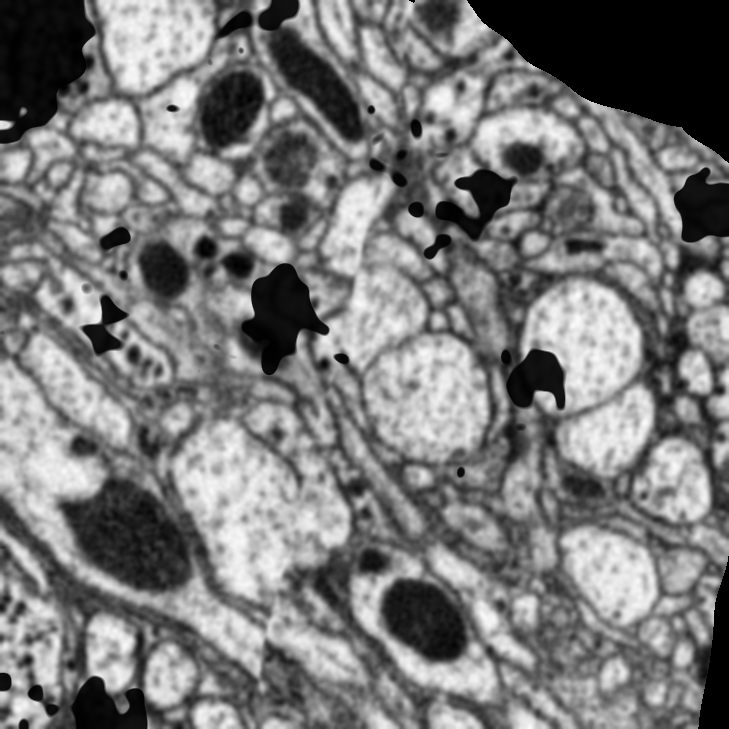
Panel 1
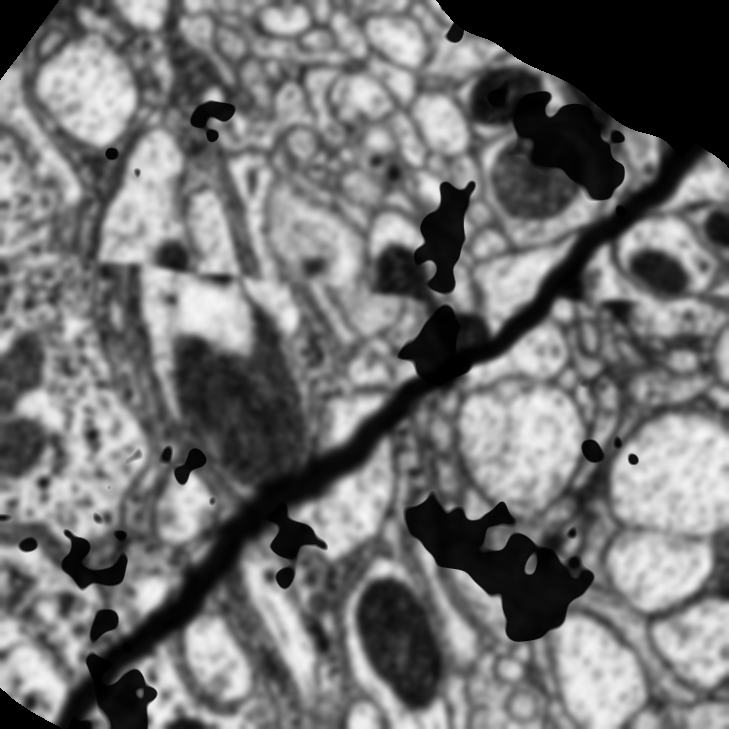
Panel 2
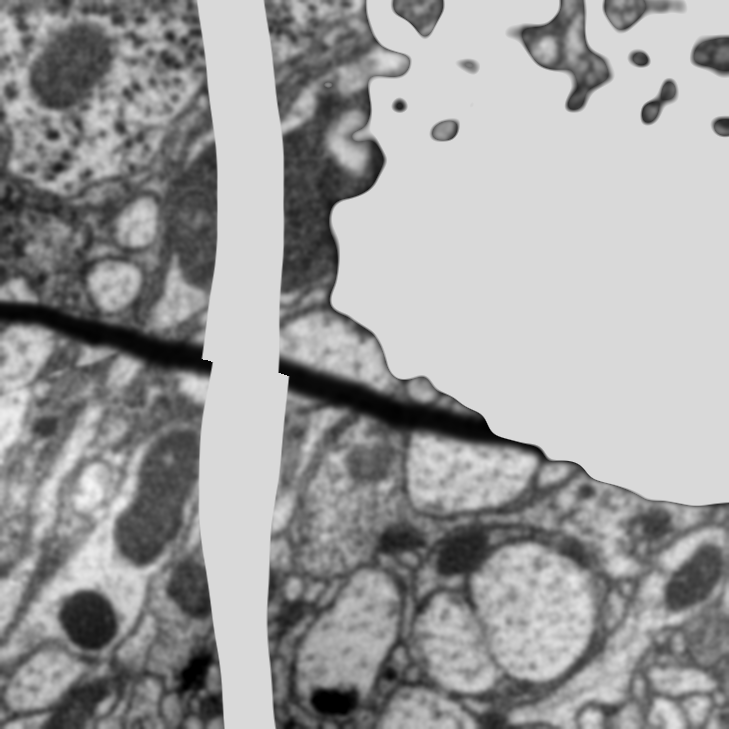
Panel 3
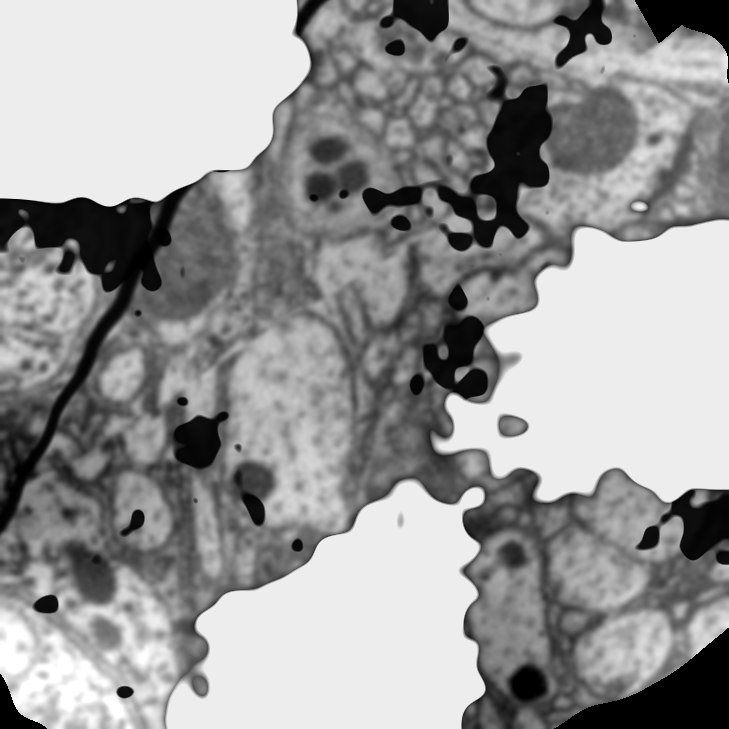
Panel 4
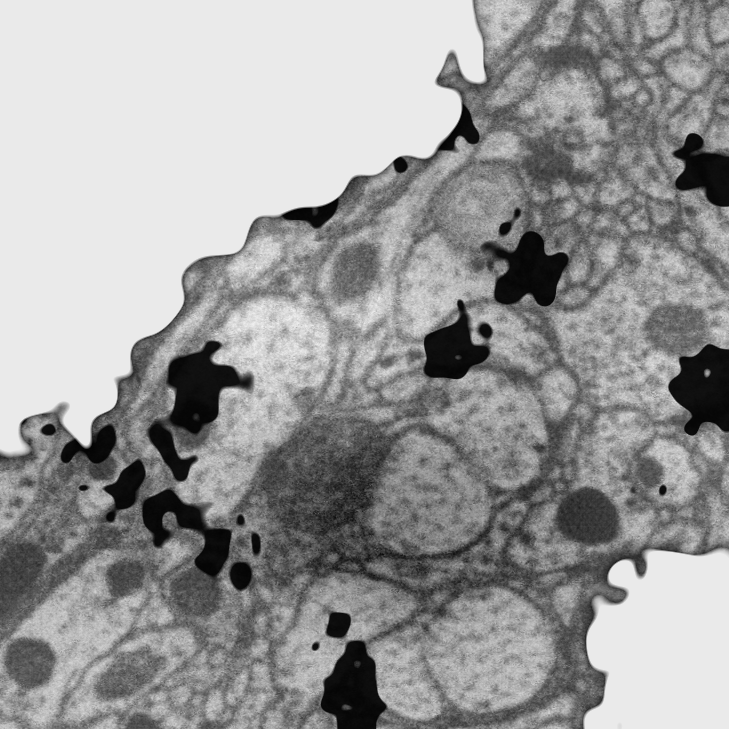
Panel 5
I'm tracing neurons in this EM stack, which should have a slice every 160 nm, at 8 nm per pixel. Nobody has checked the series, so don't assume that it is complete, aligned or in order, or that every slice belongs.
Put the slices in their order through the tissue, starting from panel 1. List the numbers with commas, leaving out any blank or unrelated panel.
1, 2, 3, 4, 5

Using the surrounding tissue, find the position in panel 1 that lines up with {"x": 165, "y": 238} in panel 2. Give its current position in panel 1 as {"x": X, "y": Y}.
{"x": 21, "y": 404}

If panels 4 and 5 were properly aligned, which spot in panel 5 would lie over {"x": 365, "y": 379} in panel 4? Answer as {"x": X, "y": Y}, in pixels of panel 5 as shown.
{"x": 344, "y": 388}

